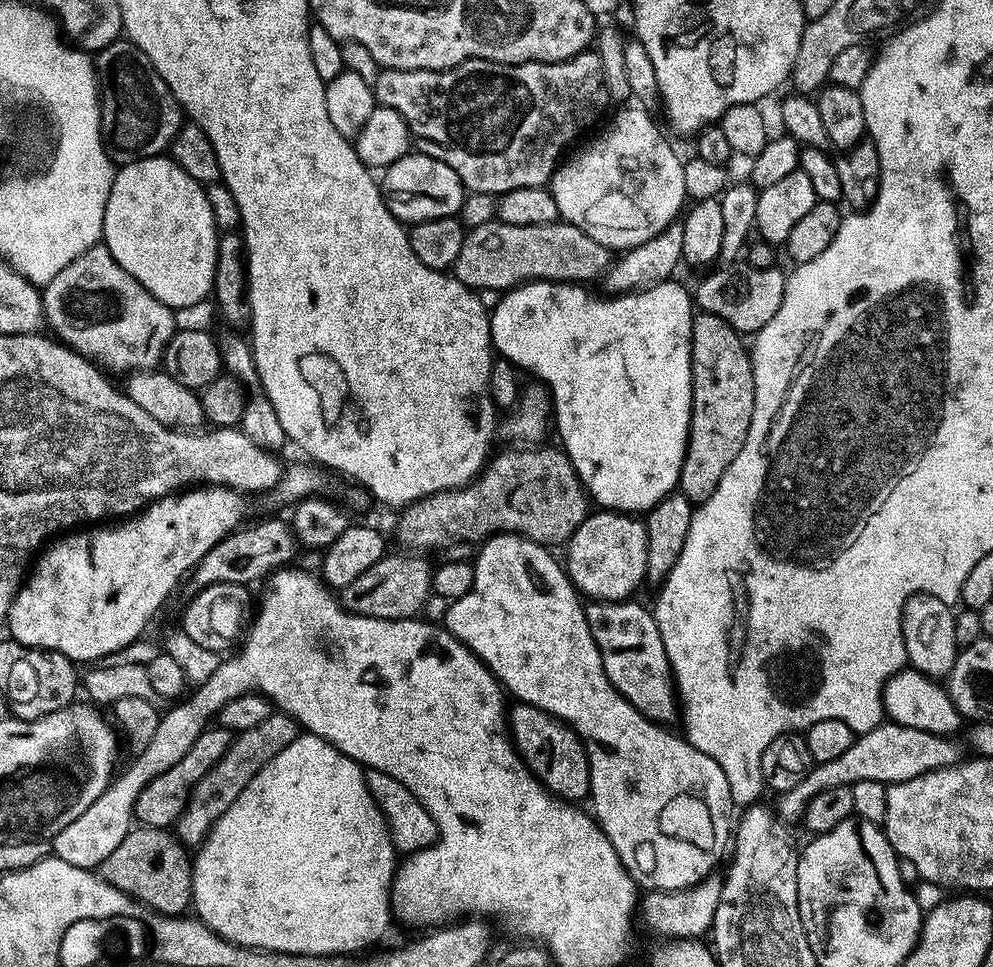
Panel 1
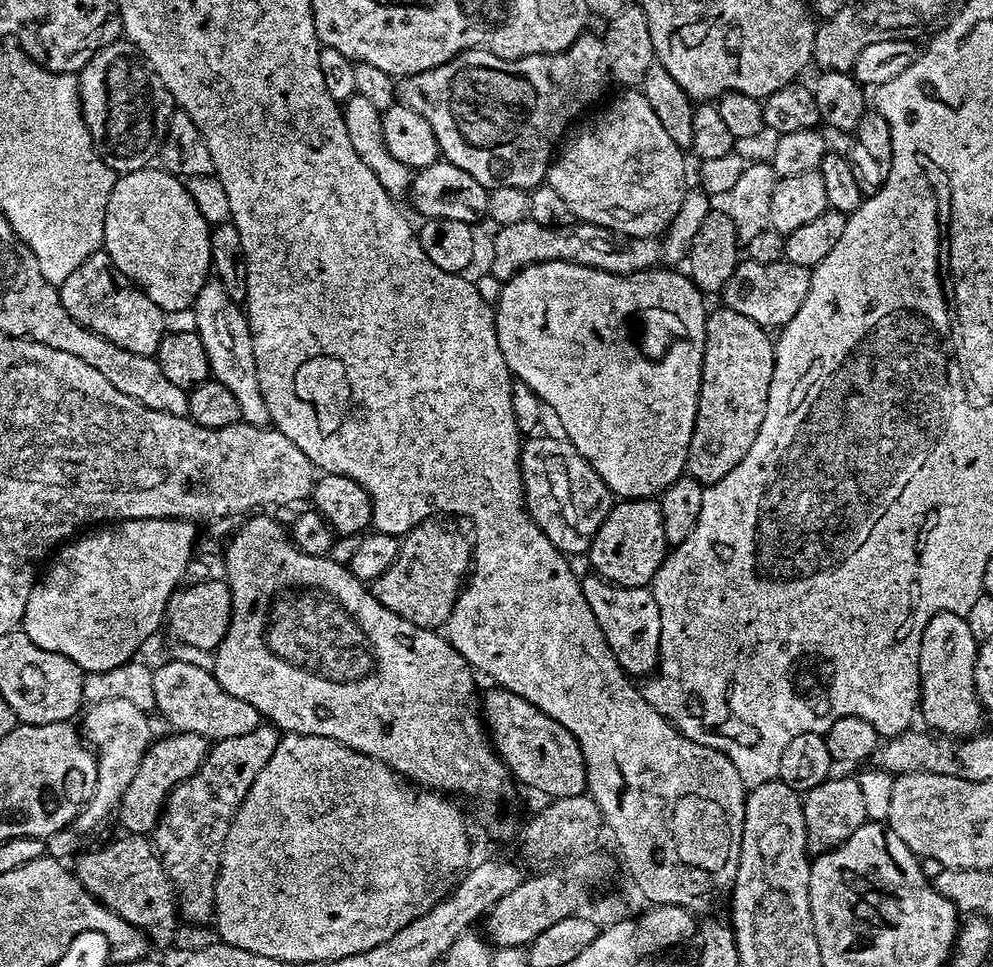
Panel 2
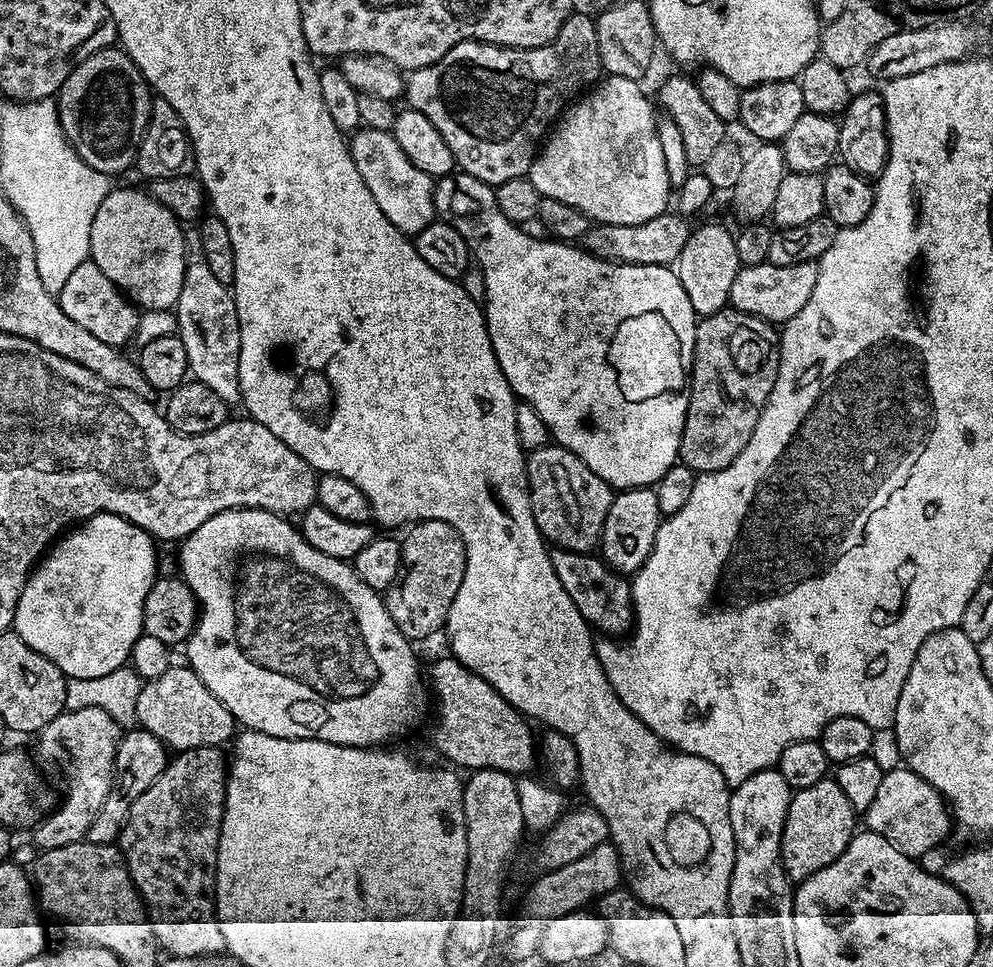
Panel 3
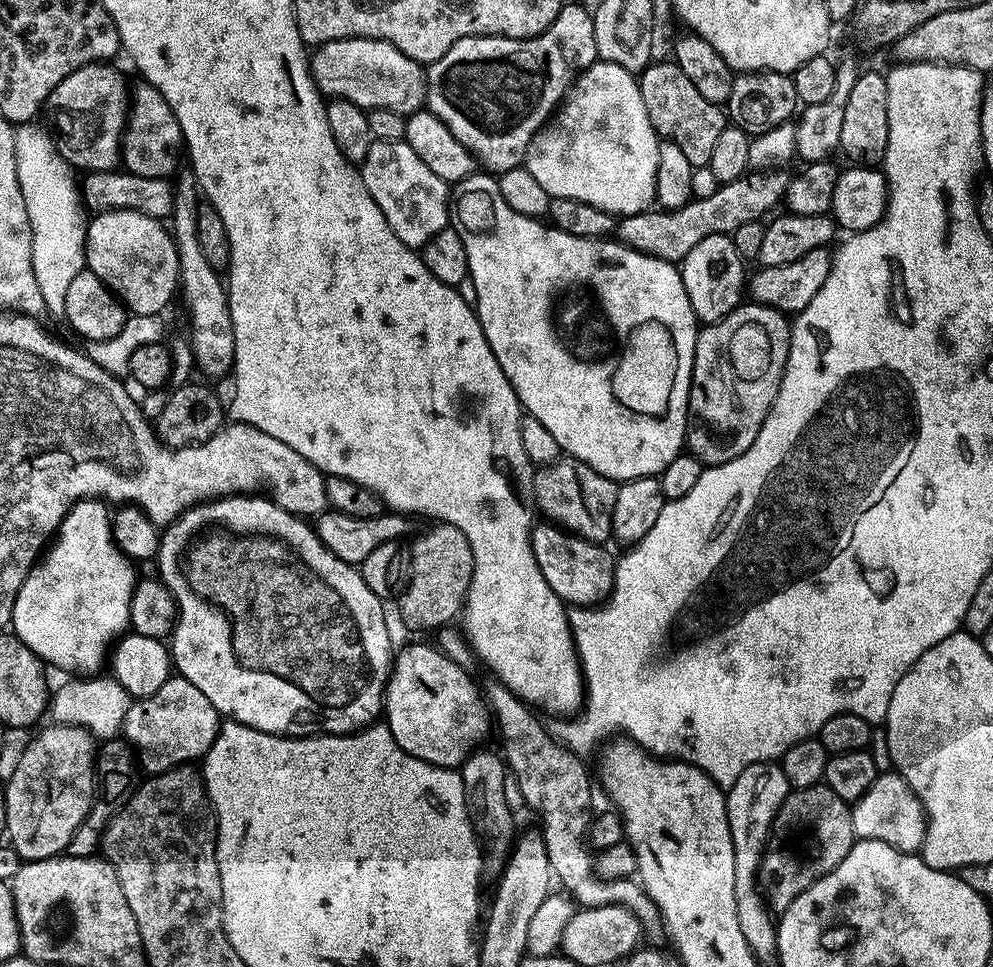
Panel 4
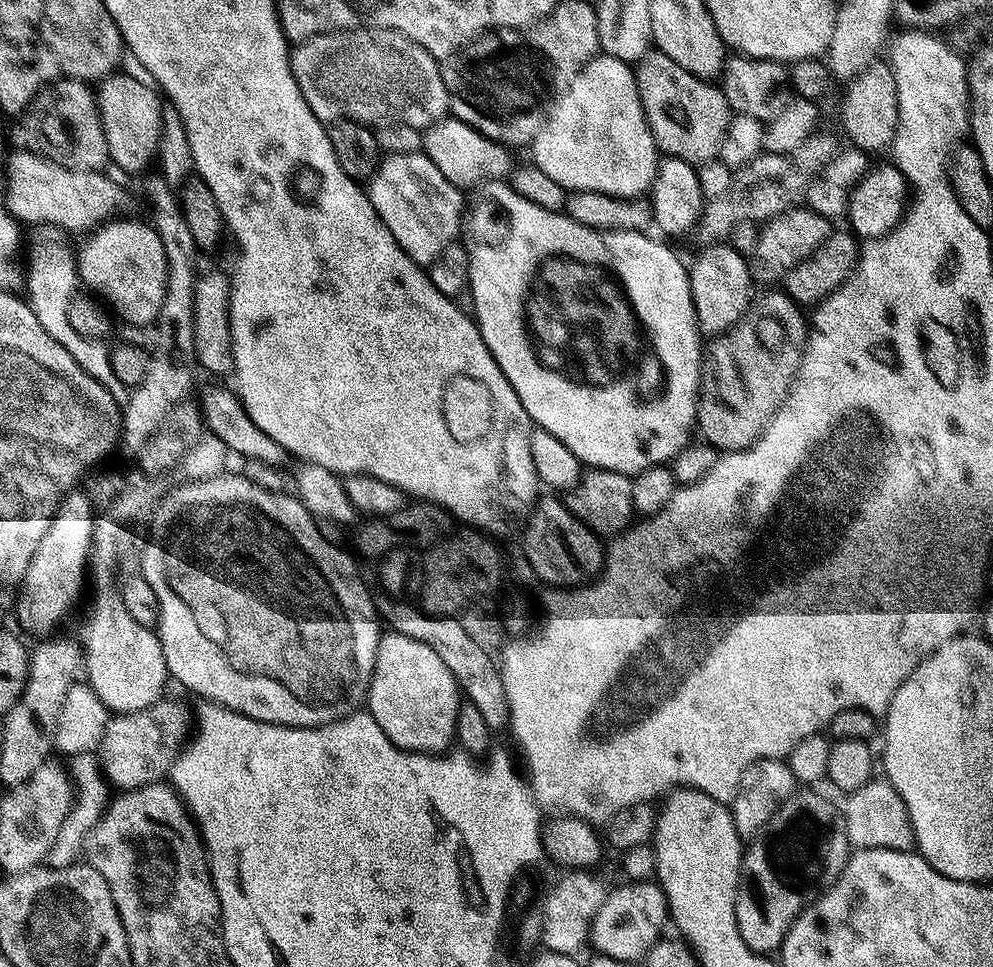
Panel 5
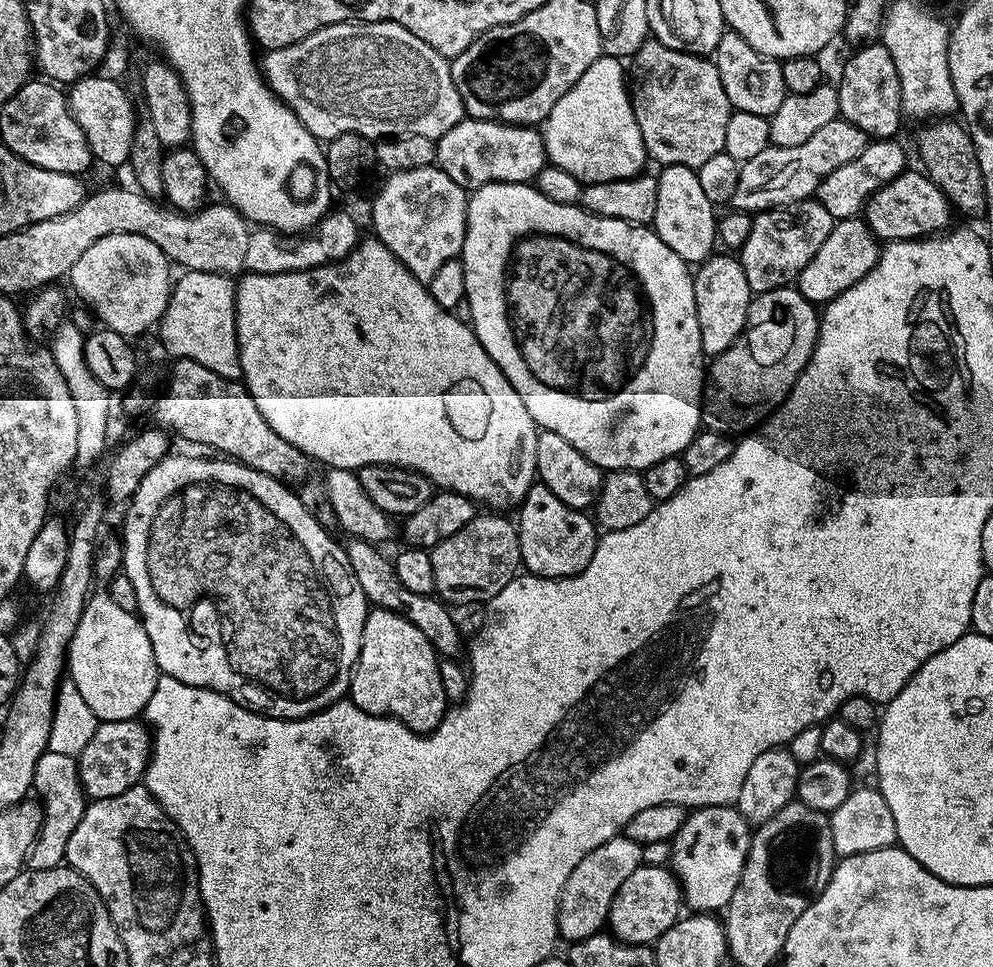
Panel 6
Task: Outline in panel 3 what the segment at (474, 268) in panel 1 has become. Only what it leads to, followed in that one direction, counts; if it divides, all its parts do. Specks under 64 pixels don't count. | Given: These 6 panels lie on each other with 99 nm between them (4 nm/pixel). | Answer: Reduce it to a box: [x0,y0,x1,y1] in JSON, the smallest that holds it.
[582,211,690,265]

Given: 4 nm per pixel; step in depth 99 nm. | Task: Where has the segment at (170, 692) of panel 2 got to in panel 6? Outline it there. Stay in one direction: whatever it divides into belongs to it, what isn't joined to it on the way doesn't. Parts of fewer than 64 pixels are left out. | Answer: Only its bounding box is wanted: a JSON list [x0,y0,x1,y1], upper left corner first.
[76,719,150,801]

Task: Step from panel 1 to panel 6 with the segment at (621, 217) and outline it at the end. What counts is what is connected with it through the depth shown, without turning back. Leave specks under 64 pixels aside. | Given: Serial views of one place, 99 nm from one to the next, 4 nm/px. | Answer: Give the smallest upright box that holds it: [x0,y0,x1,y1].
[542,54,650,184]

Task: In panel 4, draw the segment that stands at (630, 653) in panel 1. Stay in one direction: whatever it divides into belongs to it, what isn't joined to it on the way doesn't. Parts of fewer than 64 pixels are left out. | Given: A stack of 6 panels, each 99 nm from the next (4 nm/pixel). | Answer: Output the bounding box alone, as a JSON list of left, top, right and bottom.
[532,523,614,606]

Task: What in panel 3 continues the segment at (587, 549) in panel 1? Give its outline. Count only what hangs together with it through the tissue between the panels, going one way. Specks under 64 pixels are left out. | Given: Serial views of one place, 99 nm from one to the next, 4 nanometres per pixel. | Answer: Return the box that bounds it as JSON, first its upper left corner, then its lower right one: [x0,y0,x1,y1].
[599,487,660,574]

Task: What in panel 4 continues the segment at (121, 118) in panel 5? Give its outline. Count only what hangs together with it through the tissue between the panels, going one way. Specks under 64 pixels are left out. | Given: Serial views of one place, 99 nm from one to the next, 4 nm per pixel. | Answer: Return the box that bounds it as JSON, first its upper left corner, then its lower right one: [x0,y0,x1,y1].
[122,82,182,180]

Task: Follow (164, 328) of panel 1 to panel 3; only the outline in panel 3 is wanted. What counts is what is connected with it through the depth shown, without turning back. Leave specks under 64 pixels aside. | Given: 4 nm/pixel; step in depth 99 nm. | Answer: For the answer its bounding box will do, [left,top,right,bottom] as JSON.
[58,258,141,346]

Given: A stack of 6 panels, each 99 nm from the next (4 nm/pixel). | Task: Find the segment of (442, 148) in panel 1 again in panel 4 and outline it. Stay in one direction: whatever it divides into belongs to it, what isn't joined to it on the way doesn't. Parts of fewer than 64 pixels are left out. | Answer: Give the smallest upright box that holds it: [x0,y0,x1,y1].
[426,3,597,174]

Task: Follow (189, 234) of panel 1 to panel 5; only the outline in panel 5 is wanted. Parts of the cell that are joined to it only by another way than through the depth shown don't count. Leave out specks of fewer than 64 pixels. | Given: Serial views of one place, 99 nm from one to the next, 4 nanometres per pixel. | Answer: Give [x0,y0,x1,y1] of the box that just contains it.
[78,218,166,326]

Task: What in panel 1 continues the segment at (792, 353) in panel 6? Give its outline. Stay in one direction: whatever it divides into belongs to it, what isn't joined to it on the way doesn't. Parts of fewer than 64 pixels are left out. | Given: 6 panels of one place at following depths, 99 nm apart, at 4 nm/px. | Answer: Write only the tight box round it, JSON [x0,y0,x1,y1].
[678,311,754,506]

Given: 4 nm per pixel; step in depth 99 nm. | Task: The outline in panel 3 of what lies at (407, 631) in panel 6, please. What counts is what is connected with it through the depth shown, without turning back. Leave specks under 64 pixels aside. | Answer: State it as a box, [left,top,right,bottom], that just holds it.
[426,654,538,778]

